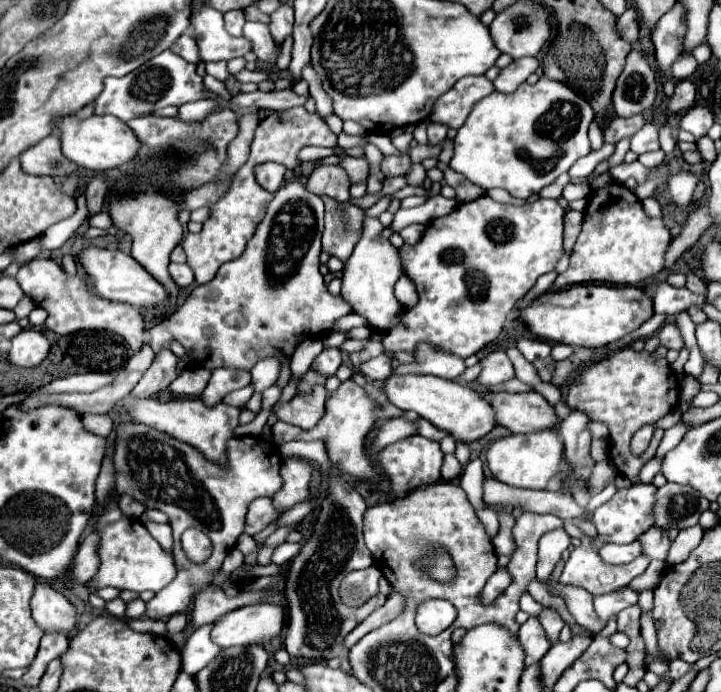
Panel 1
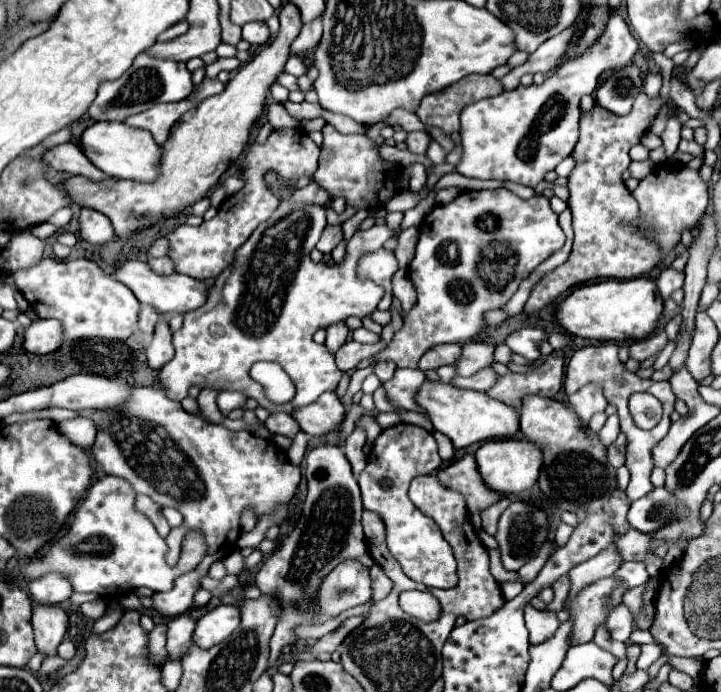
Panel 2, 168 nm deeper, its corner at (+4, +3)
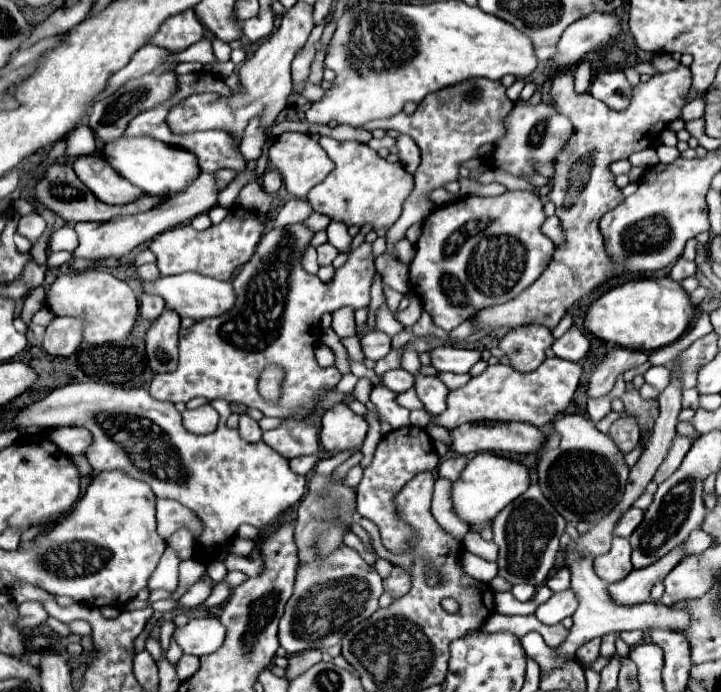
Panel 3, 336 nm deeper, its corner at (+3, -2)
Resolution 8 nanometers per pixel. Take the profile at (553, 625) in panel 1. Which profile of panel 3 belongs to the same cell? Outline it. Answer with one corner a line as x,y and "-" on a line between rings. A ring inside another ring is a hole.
566,566
558,568
552,577
546,581
546,585
554,592
562,592
570,586
571,574

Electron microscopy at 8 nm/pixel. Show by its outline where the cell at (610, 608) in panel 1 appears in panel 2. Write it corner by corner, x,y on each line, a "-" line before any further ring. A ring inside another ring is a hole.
625,603
617,605
611,611
611,615
607,617
605,625
607,625
607,629
609,629
609,633
611,633
613,639
627,643
627,639
629,639
629,635
633,631
633,615
631,615
629,607

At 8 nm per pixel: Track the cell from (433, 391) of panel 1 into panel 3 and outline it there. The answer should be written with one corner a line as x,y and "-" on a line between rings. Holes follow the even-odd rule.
464,424
452,430
452,450
458,454
478,454
478,452
512,452
512,454
534,454
538,446
546,442
546,434
530,424

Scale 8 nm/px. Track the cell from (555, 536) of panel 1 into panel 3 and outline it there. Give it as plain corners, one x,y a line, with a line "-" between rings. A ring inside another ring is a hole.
516,584
516,586
512,588
514,598
516,598
516,600
520,600
520,602
530,600
530,598
534,596
534,592
536,592
536,588
534,588
534,586
528,586
528,584

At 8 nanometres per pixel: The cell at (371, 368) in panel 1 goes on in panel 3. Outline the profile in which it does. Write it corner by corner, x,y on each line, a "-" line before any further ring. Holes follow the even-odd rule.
390,370
382,376
382,384
394,392
402,392
402,390
410,390
414,388
414,374
410,374
408,370

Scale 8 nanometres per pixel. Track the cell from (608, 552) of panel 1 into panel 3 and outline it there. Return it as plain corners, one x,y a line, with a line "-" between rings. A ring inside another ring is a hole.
566,590
566,592
554,594
548,602
540,604
534,614
536,614
536,618
542,624
558,624
564,618
572,616
574,610
576,610
576,606
578,606
578,600
576,600
574,592
572,590

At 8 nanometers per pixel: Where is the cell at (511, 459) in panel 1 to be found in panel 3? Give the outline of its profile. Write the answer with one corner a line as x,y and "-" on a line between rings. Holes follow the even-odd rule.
482,452
466,464
460,478
452,484
452,510
466,524
486,524
494,520
506,504
524,494
528,486
530,474
524,464
512,462
490,452

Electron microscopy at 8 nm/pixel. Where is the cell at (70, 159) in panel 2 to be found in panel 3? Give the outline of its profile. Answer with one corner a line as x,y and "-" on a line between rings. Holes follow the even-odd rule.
80,156
74,162
74,172
106,204
130,204
144,194
126,178
120,178
102,156

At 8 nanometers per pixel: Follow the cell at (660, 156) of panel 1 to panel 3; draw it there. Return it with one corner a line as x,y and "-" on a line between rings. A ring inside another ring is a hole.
664,144
658,146
658,158
660,158
662,164
670,164
670,162
674,162
678,156
680,156
680,152
678,152
676,146
664,146

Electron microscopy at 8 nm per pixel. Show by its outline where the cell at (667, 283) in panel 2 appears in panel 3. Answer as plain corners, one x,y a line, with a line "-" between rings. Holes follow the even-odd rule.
678,258
676,264
672,266
670,278
676,280
676,282
680,282
680,280
684,280
688,276
694,276
694,272
696,272
696,262
690,262
686,258

